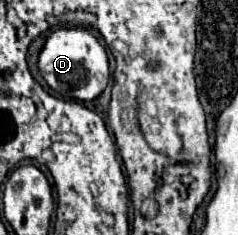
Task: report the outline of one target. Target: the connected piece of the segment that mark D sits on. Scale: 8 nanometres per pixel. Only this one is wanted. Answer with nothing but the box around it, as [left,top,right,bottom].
[38,28,108,102]

